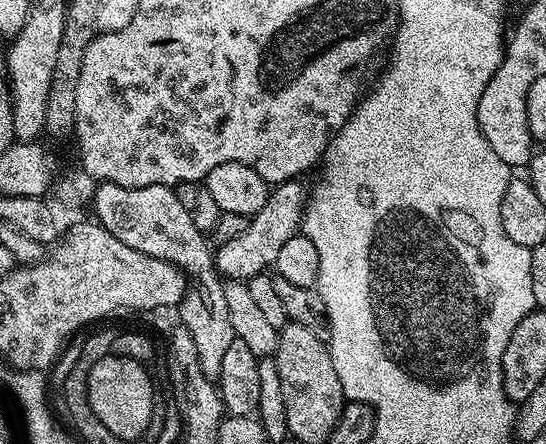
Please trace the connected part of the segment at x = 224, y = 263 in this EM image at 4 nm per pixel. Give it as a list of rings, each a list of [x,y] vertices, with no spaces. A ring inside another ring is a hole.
[[[287,180],[274,186],[262,209],[248,220],[245,232],[216,248],[215,269],[222,278],[230,282],[246,282],[274,266],[282,246],[291,236],[298,234],[302,226],[302,214],[307,204],[307,189],[301,184],[300,180]]]

